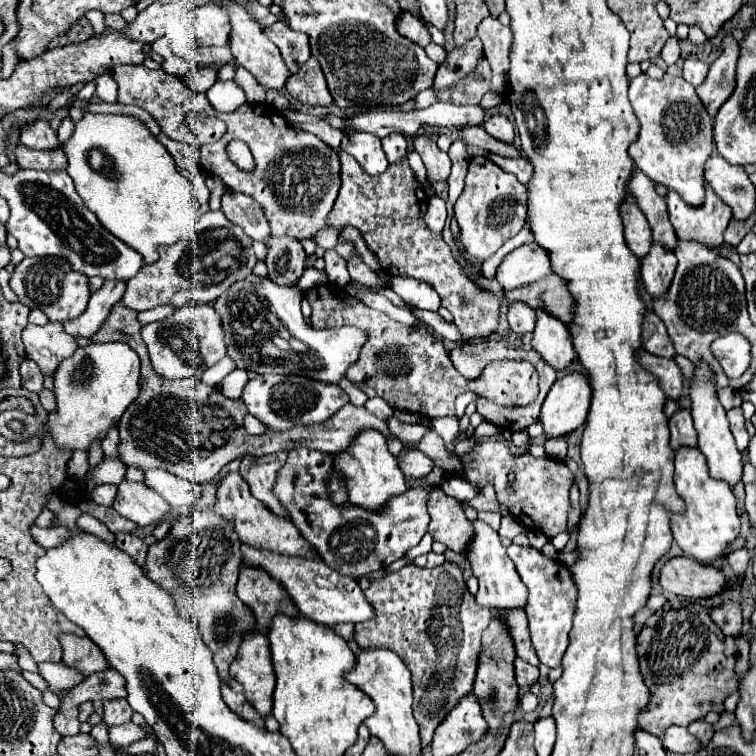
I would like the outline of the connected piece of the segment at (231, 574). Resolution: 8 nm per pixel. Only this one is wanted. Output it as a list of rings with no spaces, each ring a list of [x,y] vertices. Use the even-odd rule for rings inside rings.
[[[197,512],[193,516],[179,516],[171,532],[147,552],[147,578],[167,590],[181,618],[195,624],[201,640],[211,648],[213,662],[219,676],[231,686],[233,692],[243,692],[243,686],[229,676],[229,666],[239,650],[241,634],[255,628],[251,610],[237,598],[235,584],[241,568],[241,542],[233,526],[215,512]],[[194,619],[199,619],[198,626]]]

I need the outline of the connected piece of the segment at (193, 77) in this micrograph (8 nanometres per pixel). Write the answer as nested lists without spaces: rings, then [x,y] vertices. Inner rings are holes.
[[[201,68],[201,72],[197,74],[189,74],[185,78],[185,84],[197,92],[197,94],[205,94],[213,84],[215,84],[215,70],[213,68]]]

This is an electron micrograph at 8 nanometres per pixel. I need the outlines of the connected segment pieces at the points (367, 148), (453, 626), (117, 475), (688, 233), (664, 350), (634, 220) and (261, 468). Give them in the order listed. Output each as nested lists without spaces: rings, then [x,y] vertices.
[[[345,132],[341,150],[351,154],[367,174],[379,176],[387,170],[389,162],[381,148],[381,140],[367,132]]]
[[[453,562],[429,570],[407,564],[381,580],[373,580],[365,590],[365,598],[373,606],[373,618],[355,624],[353,638],[365,648],[383,646],[393,650],[409,668],[413,680],[413,714],[425,748],[433,740],[433,732],[441,720],[473,688],[481,632],[491,620],[491,612],[477,606],[461,570]]]
[[[103,458],[95,468],[91,468],[87,478],[95,484],[121,484],[125,480],[125,470],[127,466],[121,464],[121,460]]]
[[[709,188],[701,208],[689,208],[673,190],[669,190],[665,200],[679,240],[699,242],[709,248],[723,244],[723,232],[731,220],[731,212],[721,204],[721,200],[717,200],[717,196],[713,196],[713,192],[709,192]]]
[[[649,312],[645,316],[643,338],[645,338],[643,346],[649,354],[663,356],[663,358],[673,358],[675,356],[675,348],[673,348],[673,342],[669,340],[669,336],[667,336],[667,328],[655,312]]]
[[[625,202],[621,206],[621,218],[623,218],[623,224],[625,224],[625,240],[627,240],[627,246],[639,256],[643,258],[653,240],[651,240],[651,226],[643,214],[643,210],[635,204],[635,202]]]
[[[277,452],[277,454],[269,454],[269,456],[261,456],[261,458],[243,456],[239,472],[245,478],[245,482],[249,484],[249,490],[257,500],[261,500],[273,514],[289,520],[289,512],[277,500],[277,496],[271,492],[285,460],[287,460],[287,452]]]

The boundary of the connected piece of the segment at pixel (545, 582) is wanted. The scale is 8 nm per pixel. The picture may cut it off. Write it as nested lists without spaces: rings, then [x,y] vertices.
[[[511,544],[507,548],[509,558],[515,562],[515,568],[523,580],[523,584],[529,588],[529,600],[527,600],[527,618],[529,618],[529,628],[531,628],[531,640],[537,650],[537,656],[541,664],[549,668],[559,668],[561,658],[565,654],[565,648],[569,646],[569,630],[571,630],[571,620],[575,612],[575,600],[577,600],[577,588],[571,580],[569,570],[543,556],[535,548],[523,548],[517,544]]]

